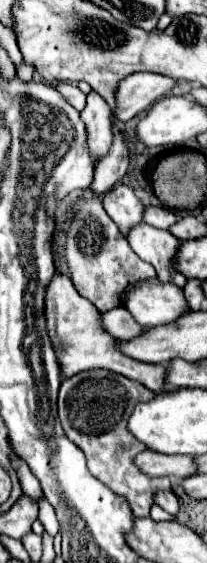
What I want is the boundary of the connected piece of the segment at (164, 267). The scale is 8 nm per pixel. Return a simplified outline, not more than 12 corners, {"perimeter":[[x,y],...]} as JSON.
{"perimeter":[[146,222],[130,228],[128,244],[154,264],[162,282],[182,288],[172,270],[180,240]]}

